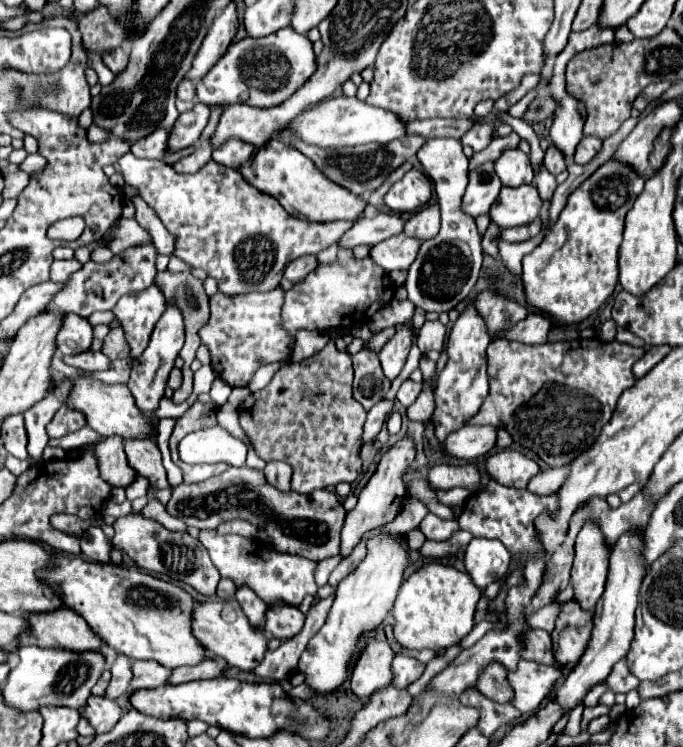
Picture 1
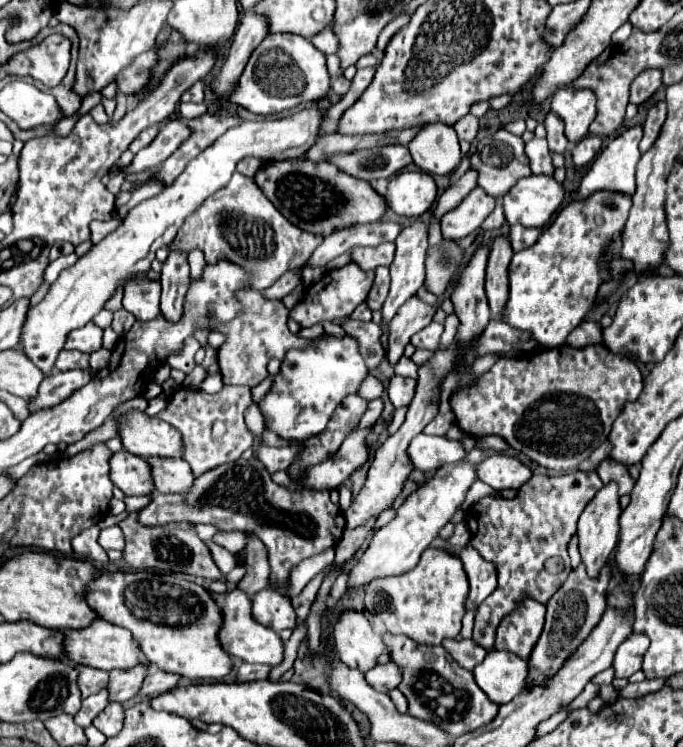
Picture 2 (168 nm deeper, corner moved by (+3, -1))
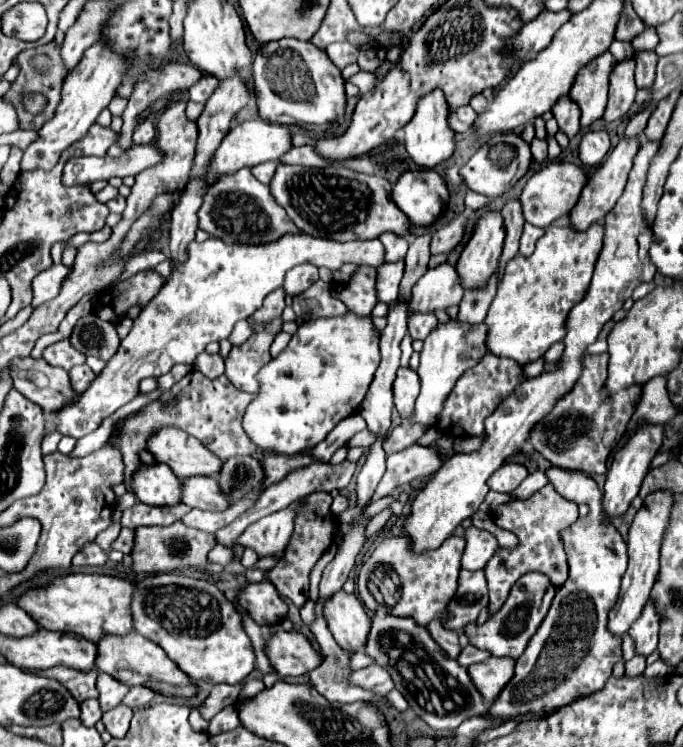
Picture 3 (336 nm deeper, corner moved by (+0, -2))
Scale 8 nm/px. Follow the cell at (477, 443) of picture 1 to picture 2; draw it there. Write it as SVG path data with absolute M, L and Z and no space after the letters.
M419 434L409 444L407 454L413 466L421 472L437 470L443 464L459 462L461 458L467 456L461 442L451 442L445 436L427 436L427 434Z

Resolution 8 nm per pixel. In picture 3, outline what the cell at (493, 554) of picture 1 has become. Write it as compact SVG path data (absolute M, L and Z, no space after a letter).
M462 569L460 587L448 605L452 619L444 621L444 627L460 631L468 623L474 623L484 607L488 607L488 583L484 571Z

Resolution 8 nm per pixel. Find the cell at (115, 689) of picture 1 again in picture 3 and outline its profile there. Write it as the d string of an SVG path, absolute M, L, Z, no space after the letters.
M86 699L84 703L80 703L80 709L82 709L80 721L86 727L94 727L100 721L100 717L102 717L102 709L100 709L98 699Z

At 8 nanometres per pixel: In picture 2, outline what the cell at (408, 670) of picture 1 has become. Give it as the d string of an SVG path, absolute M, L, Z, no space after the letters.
M395 662L373 666L365 674L365 678L377 692L389 692L389 690L397 688L399 682L401 682L401 674L397 672L397 664Z

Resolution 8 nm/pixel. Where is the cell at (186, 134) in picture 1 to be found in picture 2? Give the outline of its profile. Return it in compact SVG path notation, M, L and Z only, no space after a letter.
M179 118L167 124L161 124L157 138L135 154L133 162L125 168L125 172L143 172L143 170L159 166L173 154L173 150L177 150L177 146L181 146L185 138L189 138L189 130L181 126Z

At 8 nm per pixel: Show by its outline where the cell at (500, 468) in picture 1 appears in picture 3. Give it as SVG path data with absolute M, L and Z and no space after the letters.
M504 463L504 467L500 467L490 479L488 479L488 487L492 491L498 491L498 493L510 493L514 491L524 479L528 477L528 469L520 463Z

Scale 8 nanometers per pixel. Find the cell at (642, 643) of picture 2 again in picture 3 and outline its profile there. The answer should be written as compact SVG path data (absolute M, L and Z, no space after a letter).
M648 601L640 619L630 627L630 637L634 641L634 653L636 655L648 657L656 651L656 645L658 645L658 615L656 615L652 601Z

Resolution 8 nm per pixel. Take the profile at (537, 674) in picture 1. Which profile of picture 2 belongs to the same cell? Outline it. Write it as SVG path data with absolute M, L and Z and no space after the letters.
M489 650L485 660L473 668L477 686L495 702L511 702L525 690L527 662L505 650Z

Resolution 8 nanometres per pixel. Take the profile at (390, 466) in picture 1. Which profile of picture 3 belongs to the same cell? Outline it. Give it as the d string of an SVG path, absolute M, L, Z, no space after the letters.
M450 321L450 323L440 325L438 329L434 329L424 339L424 347L422 347L422 353L420 353L420 367L418 367L418 377L420 377L422 389L420 389L420 395L416 399L414 413L408 419L402 419L402 423L396 429L392 429L388 439L384 439L386 455L392 455L392 453L402 451L404 447L416 443L424 435L424 431L438 421L444 399L450 395L458 377L464 371L472 369L488 353L486 333L488 333L488 327L484 323L464 325L464 323Z

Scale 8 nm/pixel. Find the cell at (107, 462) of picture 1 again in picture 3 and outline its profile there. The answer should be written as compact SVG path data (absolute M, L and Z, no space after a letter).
M142 463L132 473L130 489L138 501L148 505L174 505L180 501L180 479L162 463Z

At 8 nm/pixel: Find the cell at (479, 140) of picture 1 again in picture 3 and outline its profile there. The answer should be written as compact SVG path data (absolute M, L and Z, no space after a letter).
M466 105L466 107L460 107L460 109L456 109L456 111L450 111L448 121L450 121L450 127L452 127L456 133L468 133L468 131L472 129L476 117L478 117L478 115L474 113L474 109L472 109L470 105Z

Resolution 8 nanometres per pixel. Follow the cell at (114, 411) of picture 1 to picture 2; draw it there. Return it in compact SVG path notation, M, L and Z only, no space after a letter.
M143 412L125 414L119 418L119 434L127 452L141 458L181 458L185 452L181 432L157 416L149 418Z

